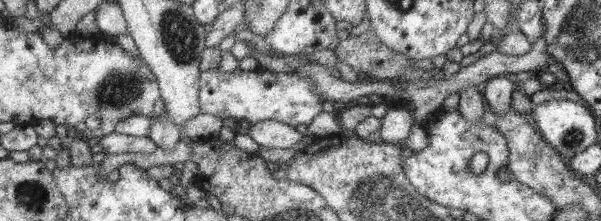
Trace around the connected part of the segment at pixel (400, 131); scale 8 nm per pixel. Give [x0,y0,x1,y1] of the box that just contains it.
[375,105,415,144]

